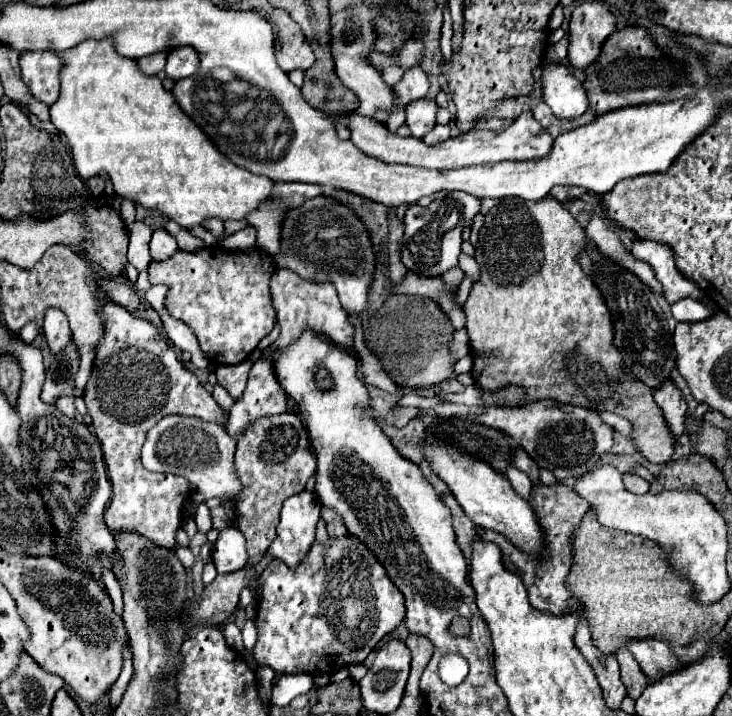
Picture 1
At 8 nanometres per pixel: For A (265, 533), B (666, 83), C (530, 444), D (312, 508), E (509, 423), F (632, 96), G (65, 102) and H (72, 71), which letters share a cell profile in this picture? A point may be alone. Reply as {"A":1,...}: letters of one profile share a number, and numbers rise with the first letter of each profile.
{"A":1,"B":2,"C":3,"D":4,"E":3,"F":2,"G":5,"H":5}

